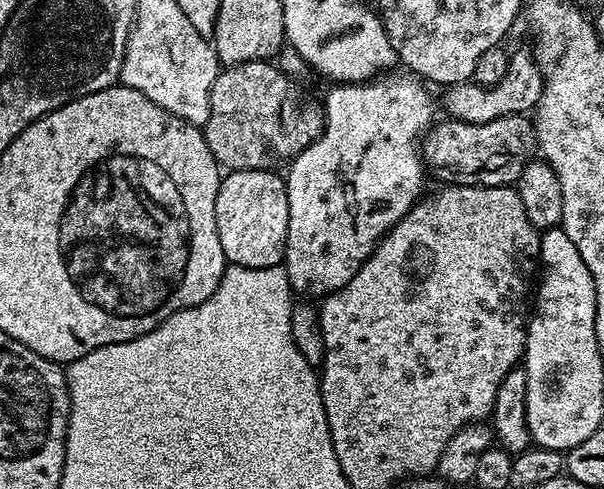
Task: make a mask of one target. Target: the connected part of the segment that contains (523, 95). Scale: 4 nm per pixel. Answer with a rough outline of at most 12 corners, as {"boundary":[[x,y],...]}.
{"boundary":[[530,49],[514,51],[492,86],[446,87],[457,121],[485,124],[534,111],[543,73]]}

